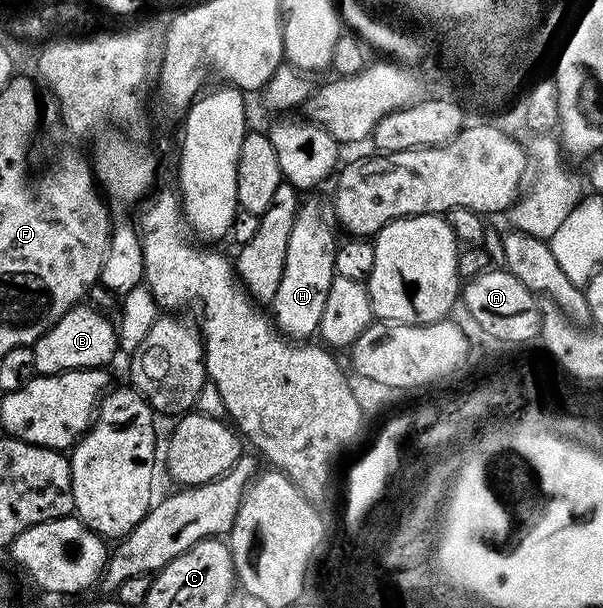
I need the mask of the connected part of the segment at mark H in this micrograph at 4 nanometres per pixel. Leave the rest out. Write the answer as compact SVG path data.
M304 201L300 205L293 224L293 236L289 236L289 248L285 252L285 272L281 272L277 296L273 296L269 303L269 314L279 333L292 340L310 339L307 337L314 335L321 324L325 300L335 278L333 256L337 237L334 229L328 211L326 214L317 203Z

